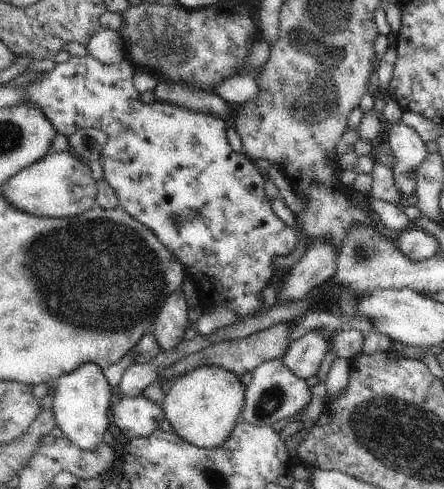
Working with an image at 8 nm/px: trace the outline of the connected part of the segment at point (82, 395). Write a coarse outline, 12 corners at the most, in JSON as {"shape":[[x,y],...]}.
{"shape":[[87,362],[53,388],[56,426],[97,450],[111,424],[112,386]]}

